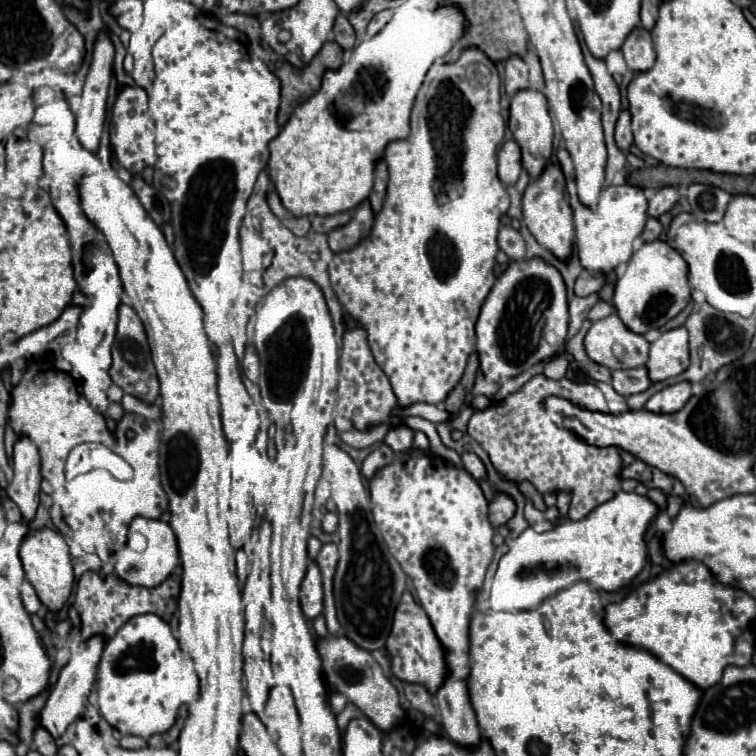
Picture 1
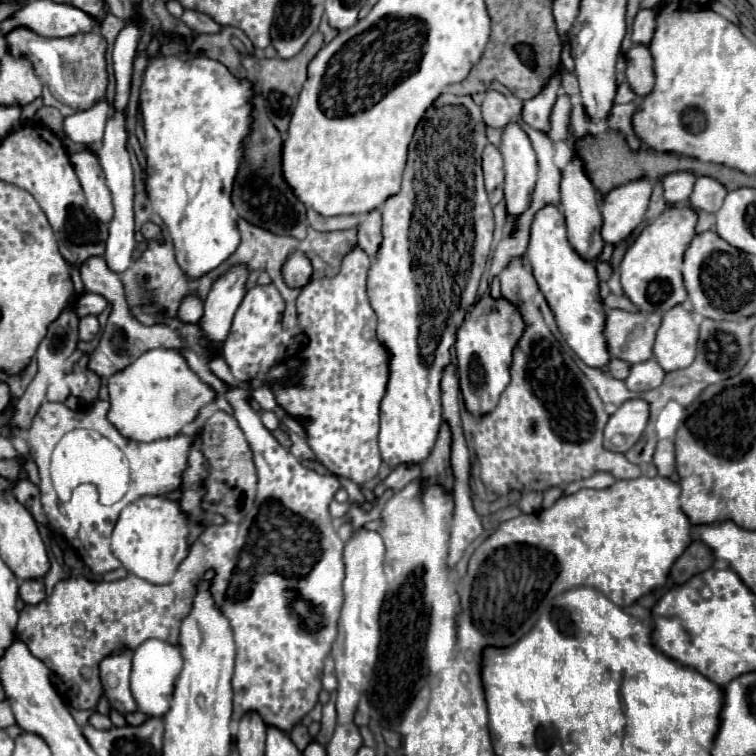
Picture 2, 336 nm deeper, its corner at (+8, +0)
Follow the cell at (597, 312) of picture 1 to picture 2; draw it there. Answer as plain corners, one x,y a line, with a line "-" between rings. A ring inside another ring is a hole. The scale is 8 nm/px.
613,293
605,299
605,305
607,305
609,309
627,309
627,311
635,311
635,305
633,305
627,297
617,297
617,295
613,295

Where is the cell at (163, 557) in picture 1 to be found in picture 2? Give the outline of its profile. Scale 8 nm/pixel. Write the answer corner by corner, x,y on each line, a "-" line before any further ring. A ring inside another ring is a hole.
147,495
131,501
119,513
111,537
111,551
129,573
153,585
167,585
189,555
191,545
187,539
189,515
181,509
179,501
169,501
161,495

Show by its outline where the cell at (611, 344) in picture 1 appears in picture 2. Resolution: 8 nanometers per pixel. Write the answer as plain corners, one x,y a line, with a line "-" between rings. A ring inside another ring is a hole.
623,309
609,311
605,335
609,339
611,355
631,365
649,361
653,357
653,343
659,325
659,313
631,313

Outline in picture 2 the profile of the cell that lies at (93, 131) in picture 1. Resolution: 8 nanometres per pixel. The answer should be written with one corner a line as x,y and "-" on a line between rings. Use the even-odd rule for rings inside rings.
83,149
77,155
71,155
73,169
81,181
81,187
87,197
87,205
95,217
103,223
109,223
113,217
113,201
107,183
103,181
103,169
99,169
99,159
95,153

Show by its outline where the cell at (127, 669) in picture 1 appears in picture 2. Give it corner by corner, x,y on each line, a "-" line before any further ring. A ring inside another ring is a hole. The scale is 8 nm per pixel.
131,651
113,653
103,659
101,663
101,681
105,695
111,697
113,709
121,711
123,715
129,711
135,711
135,699
131,699
129,689
129,675
131,675

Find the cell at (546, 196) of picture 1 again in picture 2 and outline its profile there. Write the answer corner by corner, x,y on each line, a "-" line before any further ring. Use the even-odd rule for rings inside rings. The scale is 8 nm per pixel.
547,205
537,211
525,257
567,345
585,365
595,369
605,367
611,359
611,353
607,349
607,337
603,333
607,315
603,311
603,299
599,295
595,263
581,259
577,251
567,243
565,219
557,207

